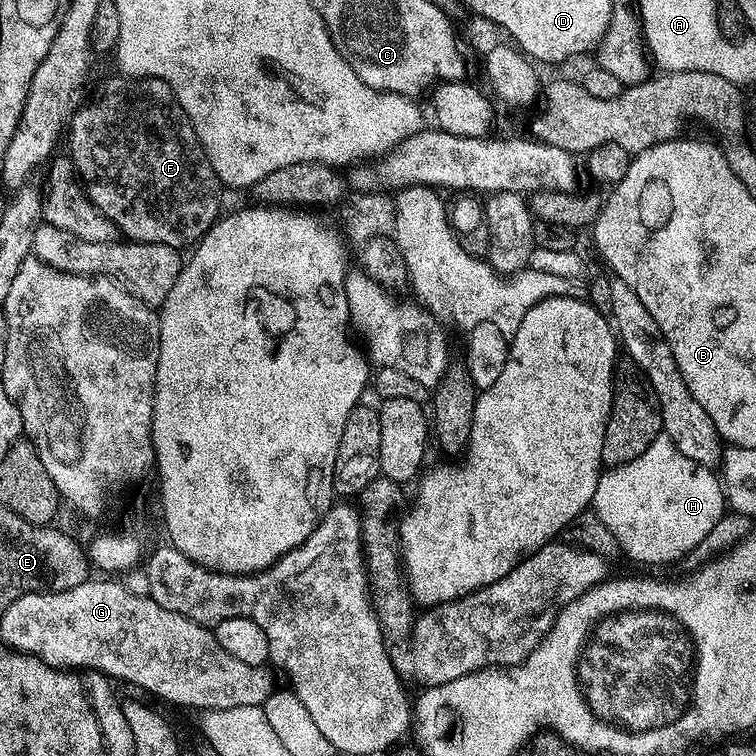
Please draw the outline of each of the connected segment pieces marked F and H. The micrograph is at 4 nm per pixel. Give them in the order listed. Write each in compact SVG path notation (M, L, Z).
M113 74L109 80L104 80L96 88L96 97L92 101L81 103L80 107L72 115L71 121L66 129L67 151L70 153L75 175L82 181L83 191L87 200L93 204L97 211L106 217L116 228L117 233L125 241L137 244L165 244L177 250L187 249L200 243L200 239L212 229L212 225L220 219L220 192L222 185L218 174L214 174L214 166L210 166L210 158L206 158L206 150L195 133L195 126L183 110L175 97L175 91L167 82L156 77L128 77L121 74Z
M662 434L654 438L646 454L634 458L634 462L601 471L590 508L602 518L602 522L606 522L625 557L628 555L640 564L672 564L683 556L691 557L702 538L706 538L706 534L710 534L710 530L714 530L714 526L726 514L726 489L721 477L712 472L715 471L709 465L686 458L686 454L674 446L671 438Z

